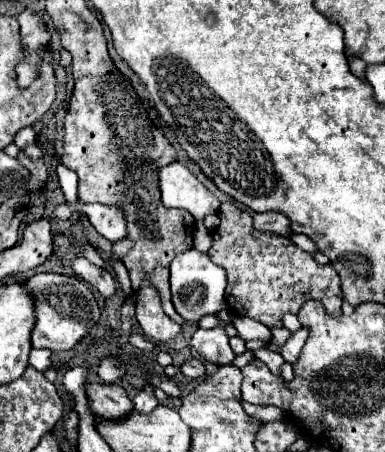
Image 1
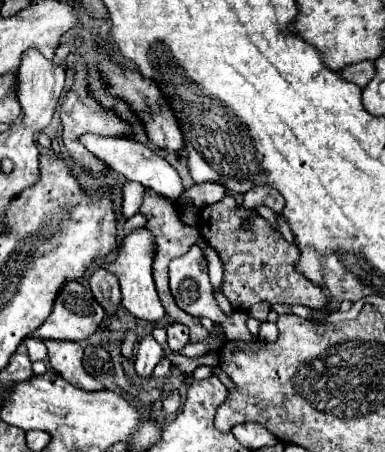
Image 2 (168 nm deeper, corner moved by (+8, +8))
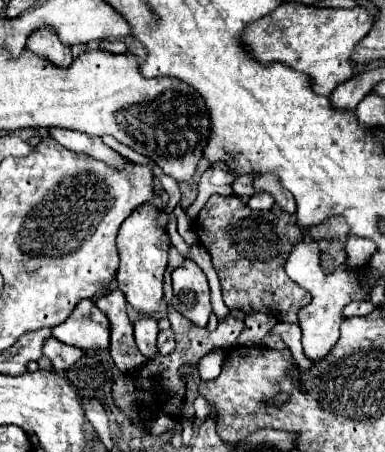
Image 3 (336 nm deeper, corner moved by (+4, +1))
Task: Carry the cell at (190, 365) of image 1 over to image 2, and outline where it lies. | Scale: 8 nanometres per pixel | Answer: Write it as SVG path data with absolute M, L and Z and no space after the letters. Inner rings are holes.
M170 324L166 332L168 332L168 346L172 352L178 352L188 344L188 328L184 324Z

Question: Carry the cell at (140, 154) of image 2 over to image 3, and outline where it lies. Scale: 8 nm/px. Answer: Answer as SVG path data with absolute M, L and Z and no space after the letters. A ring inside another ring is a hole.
M52 127L50 137L56 139L66 149L92 155L92 157L108 163L114 169L122 169L126 165L122 155L112 151L108 145L104 145L100 137L92 137L92 135L86 135L86 133L80 133L80 131L70 131L70 129L60 129L60 127Z

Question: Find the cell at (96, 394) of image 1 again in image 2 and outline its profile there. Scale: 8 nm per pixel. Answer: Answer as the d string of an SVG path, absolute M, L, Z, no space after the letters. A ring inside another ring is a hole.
M44 342L48 348L48 362L50 366L70 384L82 388L82 390L102 390L104 384L98 382L94 376L84 372L82 366L82 346L76 342Z

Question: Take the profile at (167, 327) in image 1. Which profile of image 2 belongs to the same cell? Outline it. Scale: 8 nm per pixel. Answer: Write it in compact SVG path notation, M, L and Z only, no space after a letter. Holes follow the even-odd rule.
M138 228L134 230L130 236L126 236L122 240L120 252L116 256L116 260L108 266L108 270L118 278L120 286L122 286L122 306L138 320L156 324L160 322L166 312L158 300L156 288L154 288L154 280L152 280L152 256L154 256L154 244L152 244L152 234L146 228Z

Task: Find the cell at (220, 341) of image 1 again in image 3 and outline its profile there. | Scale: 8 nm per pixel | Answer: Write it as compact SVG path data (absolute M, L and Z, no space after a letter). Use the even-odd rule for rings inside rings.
M142 317L134 323L134 337L140 353L146 359L154 359L156 351L156 337L158 337L158 321L154 317Z

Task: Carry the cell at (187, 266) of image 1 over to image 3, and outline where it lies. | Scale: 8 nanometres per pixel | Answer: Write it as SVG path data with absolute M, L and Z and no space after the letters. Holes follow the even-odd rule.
M190 259L172 271L172 307L198 327L206 327L212 313L210 289L204 271Z

